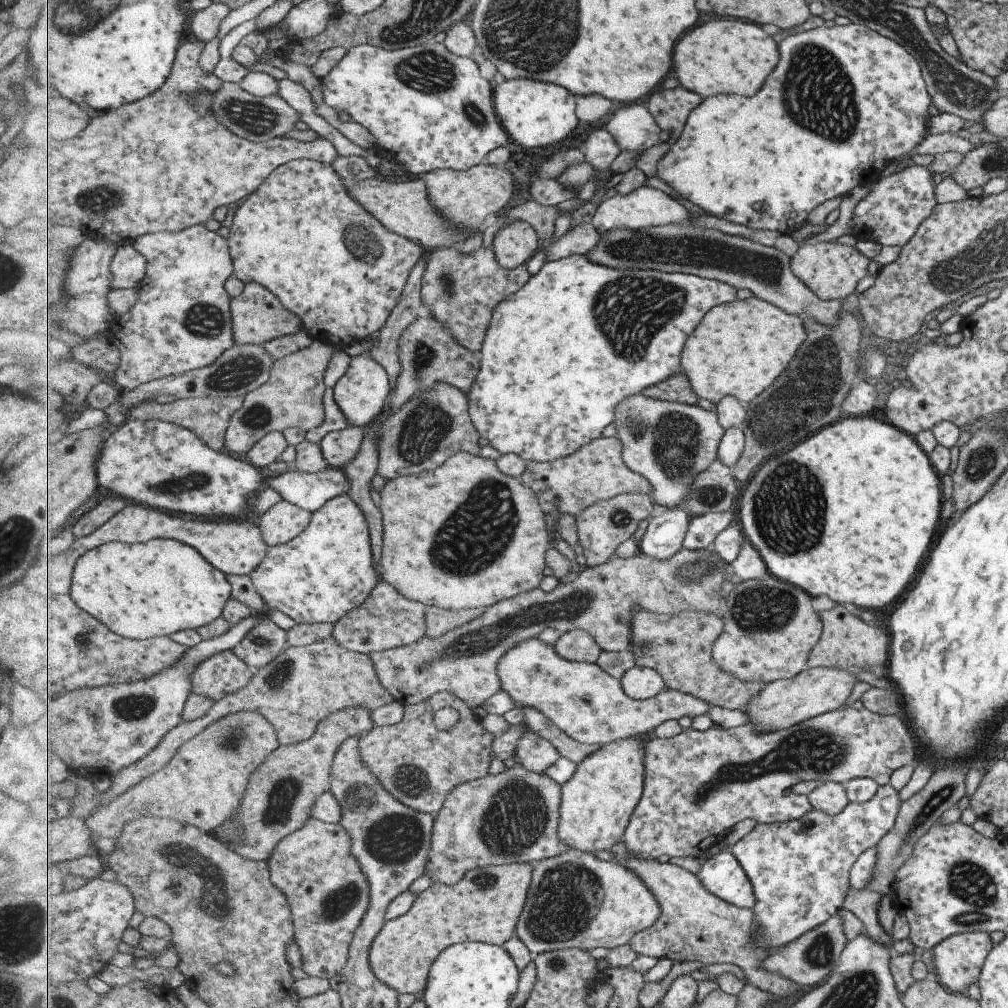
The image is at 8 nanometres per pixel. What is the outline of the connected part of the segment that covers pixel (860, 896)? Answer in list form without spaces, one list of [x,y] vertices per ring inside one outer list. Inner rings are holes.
[[[849,887],[849,898],[845,898],[845,910],[853,913],[861,921],[866,937],[886,949],[891,949],[891,938],[877,920],[877,908],[882,896],[875,890],[855,890]]]

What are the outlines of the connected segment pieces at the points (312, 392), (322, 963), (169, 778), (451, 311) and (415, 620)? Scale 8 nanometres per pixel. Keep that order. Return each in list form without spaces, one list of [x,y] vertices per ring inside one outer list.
[[[317,338],[311,343],[309,348],[275,360],[268,381],[257,387],[253,392],[250,392],[244,398],[243,406],[231,417],[226,432],[225,450],[229,453],[233,452],[233,454],[247,454],[255,444],[270,432],[282,431],[285,428],[289,428],[289,426],[296,426],[308,432],[321,426],[326,419],[324,396],[328,386],[324,381],[325,373],[335,349],[338,348],[334,344],[330,345]]]
[[[310,818],[305,823],[304,827],[301,827],[298,831],[285,837],[280,844],[276,846],[272,857],[267,861],[272,870],[272,881],[274,882],[274,885],[277,885],[287,895],[289,904],[292,906],[296,943],[303,954],[303,964],[301,968],[307,972],[309,976],[316,976],[330,980],[348,965],[353,939],[355,938],[357,929],[364,921],[365,915],[368,913],[370,907],[370,882],[368,881],[365,871],[362,869],[360,862],[357,860],[357,857],[354,857],[352,844],[353,837],[351,836],[351,833],[341,823],[328,823],[319,819]]]
[[[241,711],[223,717],[181,746],[164,769],[132,786],[83,820],[97,838],[117,840],[132,820],[143,817],[174,819],[209,834],[235,814],[252,780],[252,774],[280,745],[276,727],[257,711]]]
[[[481,246],[472,253],[459,252],[459,247],[447,247],[435,249],[427,254],[427,266],[422,280],[422,299],[424,302],[424,314],[435,317],[444,323],[452,332],[452,337],[470,351],[477,352],[482,349],[489,325],[492,322],[492,314],[500,302],[508,299],[518,290],[524,288],[532,277],[525,264],[516,269],[506,269],[497,260],[492,246]]]
[[[381,581],[363,605],[334,624],[333,636],[350,651],[368,655],[372,652],[406,647],[427,636],[427,608],[425,603],[407,598],[396,586]]]

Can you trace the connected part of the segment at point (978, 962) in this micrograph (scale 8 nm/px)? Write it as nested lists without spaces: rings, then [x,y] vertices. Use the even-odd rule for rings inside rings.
[[[981,931],[959,933],[944,938],[931,949],[934,979],[948,991],[965,994],[969,985],[978,981],[983,961],[992,946],[989,935]]]

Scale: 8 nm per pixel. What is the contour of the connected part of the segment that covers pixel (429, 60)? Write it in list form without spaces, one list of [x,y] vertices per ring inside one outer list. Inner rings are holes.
[[[433,40],[424,45],[405,47],[404,49],[394,51],[388,51],[369,43],[357,45],[351,50],[348,50],[345,56],[323,77],[322,91],[324,94],[324,102],[327,106],[333,108],[337,114],[339,114],[339,111],[349,113],[353,122],[361,124],[373,134],[376,139],[374,148],[377,152],[381,152],[384,156],[390,156],[395,159],[405,166],[408,172],[415,174],[415,176],[419,176],[419,174],[426,175],[441,169],[468,171],[475,165],[483,163],[489,153],[492,153],[495,149],[507,146],[507,144],[511,142],[511,139],[513,139],[509,136],[507,130],[503,130],[502,122],[499,122],[499,118],[497,118],[497,114],[495,114],[496,106],[493,106],[493,86],[491,86],[489,80],[485,80],[485,78],[481,76],[479,61],[455,54],[452,50],[449,50],[449,47],[444,42],[439,43]]]

